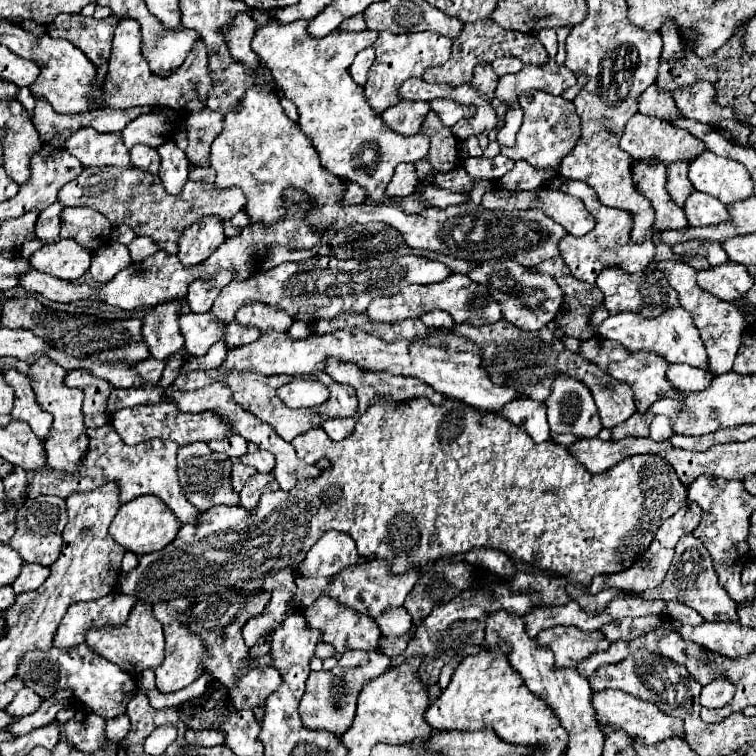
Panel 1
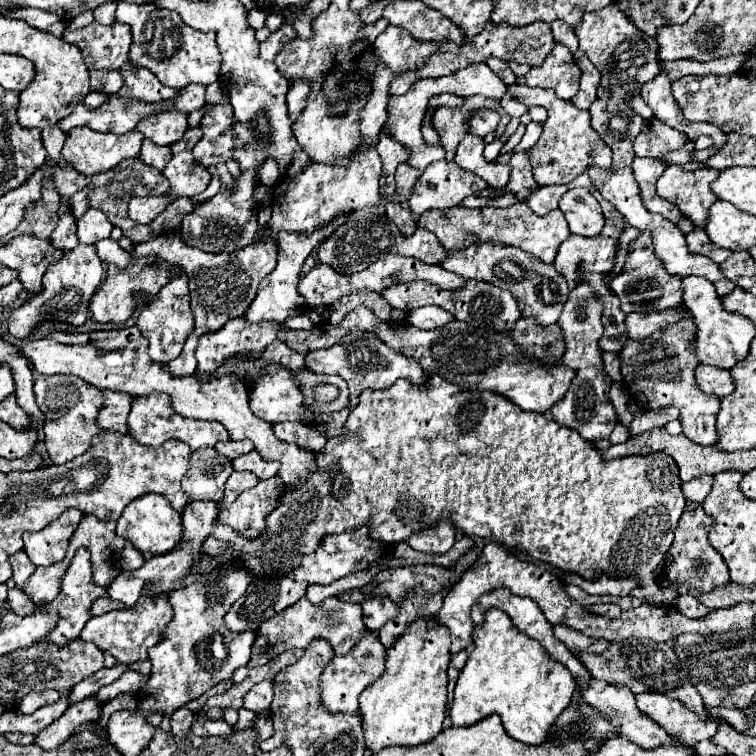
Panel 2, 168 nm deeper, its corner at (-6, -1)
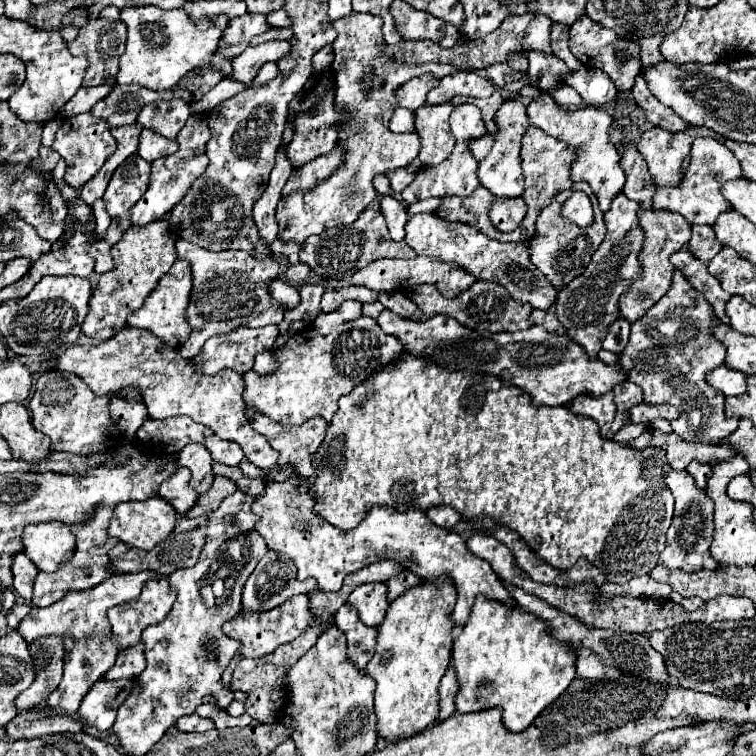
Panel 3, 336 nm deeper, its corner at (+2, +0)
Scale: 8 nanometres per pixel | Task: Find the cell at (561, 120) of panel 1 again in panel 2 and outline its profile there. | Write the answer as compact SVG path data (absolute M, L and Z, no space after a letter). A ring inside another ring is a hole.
M525 84L509 86L509 92L517 96L525 106L543 106L549 114L543 124L543 134L537 144L529 150L533 158L533 172L541 186L547 184L569 184L573 178L581 176L589 166L599 166L603 170L611 170L611 148L599 138L599 134L591 128L591 114L575 108L571 102L557 98L553 90L531 88Z

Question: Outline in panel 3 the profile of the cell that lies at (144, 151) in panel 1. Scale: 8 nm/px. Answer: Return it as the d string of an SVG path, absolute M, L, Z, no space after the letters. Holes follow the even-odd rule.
M143 129L141 139L139 139L137 155L151 163L151 161L155 161L155 159L159 159L159 157L173 155L177 149L179 149L177 141L165 139L165 137L157 135L157 133L155 133L155 131L151 131L151 129Z

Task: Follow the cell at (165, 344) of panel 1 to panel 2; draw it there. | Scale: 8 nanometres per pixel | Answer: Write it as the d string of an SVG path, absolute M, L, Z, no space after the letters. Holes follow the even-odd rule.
M181 272L173 282L163 286L155 300L151 300L147 306L143 306L139 318L137 318L137 328L145 338L149 338L149 356L161 364L175 360L185 344L185 338L189 330L193 330L193 312L189 308L189 288L187 288L187 276Z

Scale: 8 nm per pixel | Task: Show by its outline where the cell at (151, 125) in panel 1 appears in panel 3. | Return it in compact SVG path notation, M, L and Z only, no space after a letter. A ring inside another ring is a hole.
M181 99L157 101L157 103L151 103L141 109L141 113L137 117L137 125L145 127L145 129L153 129L155 133L159 133L167 139L175 139L189 115L191 115L189 105Z

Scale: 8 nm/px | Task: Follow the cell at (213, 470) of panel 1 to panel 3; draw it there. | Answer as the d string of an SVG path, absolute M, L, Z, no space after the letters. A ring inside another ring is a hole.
M191 443L191 445L183 447L183 451L177 455L177 459L179 459L179 463L181 463L183 467L187 467L187 469L191 471L191 481L189 481L189 485L191 485L199 495L211 489L213 479L215 479L215 475L213 475L213 471L211 471L211 463L213 463L213 461L211 461L209 451L207 451L203 445Z

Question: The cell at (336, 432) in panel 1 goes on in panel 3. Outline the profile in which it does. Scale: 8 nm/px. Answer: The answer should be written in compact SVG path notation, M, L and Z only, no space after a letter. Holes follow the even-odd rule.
M359 317L357 321L335 327L329 335L303 339L303 335L291 337L285 347L273 351L277 359L277 369L273 375L259 375L249 371L243 375L245 391L243 401L247 407L257 409L269 419L283 425L301 425L311 417L323 417L331 425L331 417L337 411L337 399L347 395L361 381L379 371L377 363L371 367L371 349L403 349L401 343L383 333L377 321L369 317Z

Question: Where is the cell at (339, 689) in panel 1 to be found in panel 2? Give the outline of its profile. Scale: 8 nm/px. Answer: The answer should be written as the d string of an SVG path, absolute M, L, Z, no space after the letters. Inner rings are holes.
M371 630L353 646L353 650L345 656L337 656L329 662L321 676L321 700L329 712L345 712L353 714L359 712L359 694L377 680L385 670L385 646L381 644L379 636Z

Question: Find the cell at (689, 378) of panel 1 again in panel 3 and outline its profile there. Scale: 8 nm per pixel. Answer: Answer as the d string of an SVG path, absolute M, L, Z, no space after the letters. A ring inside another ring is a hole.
M725 365L707 373L707 381L711 387L721 391L723 395L739 395L745 391L745 375L741 371L733 371Z

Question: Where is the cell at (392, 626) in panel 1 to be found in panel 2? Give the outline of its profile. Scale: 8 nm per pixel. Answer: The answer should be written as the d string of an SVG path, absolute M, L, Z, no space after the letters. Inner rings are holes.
M367 596L361 602L361 610L363 610L363 620L365 626L373 632L377 632L381 626L385 626L389 620L393 620L399 612L397 604L391 602L391 598L387 596Z

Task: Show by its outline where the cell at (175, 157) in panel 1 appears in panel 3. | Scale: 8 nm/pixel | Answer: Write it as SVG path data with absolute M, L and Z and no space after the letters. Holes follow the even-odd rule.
M191 115L177 135L179 151L169 155L169 157L155 159L151 163L149 189L137 201L137 205L133 205L133 209L129 209L129 217L131 217L133 225L147 225L151 221L161 219L165 211L173 209L173 205L177 205L177 201L181 201L181 197L185 197L185 193L191 189L193 181L207 169L205 143L209 139L211 139L211 133L209 133L209 127L207 127L207 117L205 115Z

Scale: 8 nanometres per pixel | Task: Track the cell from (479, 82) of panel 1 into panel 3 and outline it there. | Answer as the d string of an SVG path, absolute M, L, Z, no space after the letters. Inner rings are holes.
M507 63L489 65L485 71L487 71L487 77L493 81L495 87L505 89L505 91L509 91L509 93L519 93L521 87L525 87L525 85L529 83L525 73L513 71Z

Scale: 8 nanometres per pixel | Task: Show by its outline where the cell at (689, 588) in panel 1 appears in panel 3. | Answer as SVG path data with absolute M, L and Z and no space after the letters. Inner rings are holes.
M685 471L669 473L669 489L675 497L675 517L667 531L667 547L661 553L663 565L669 569L681 569L685 573L695 573L701 569L717 569L717 561L709 553L709 545L713 539L713 503L705 495L705 491L697 489L693 477Z

